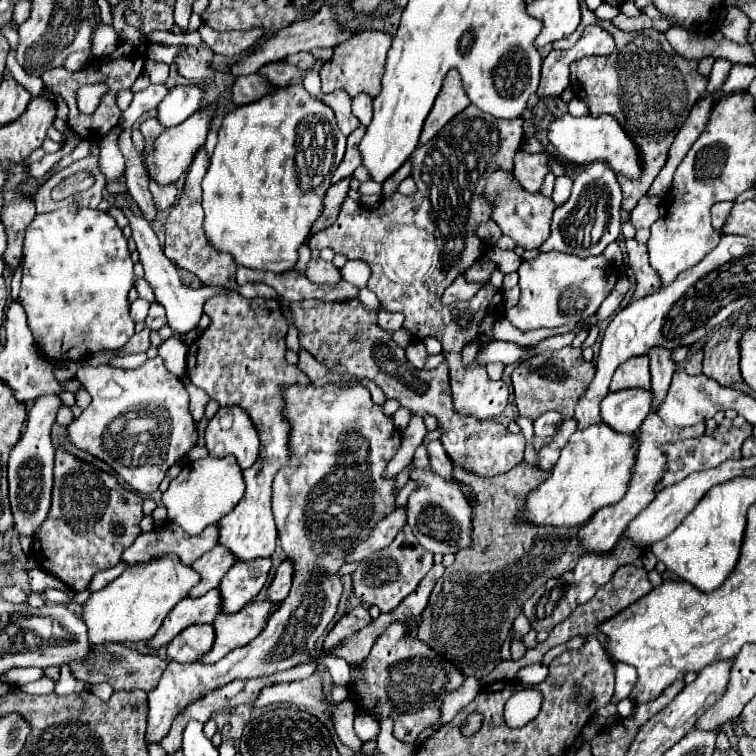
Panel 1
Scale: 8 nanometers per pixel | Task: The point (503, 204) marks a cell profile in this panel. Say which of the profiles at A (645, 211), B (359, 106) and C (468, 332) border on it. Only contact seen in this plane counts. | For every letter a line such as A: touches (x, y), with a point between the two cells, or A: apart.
A: apart
B: apart
C: touches (485, 190)

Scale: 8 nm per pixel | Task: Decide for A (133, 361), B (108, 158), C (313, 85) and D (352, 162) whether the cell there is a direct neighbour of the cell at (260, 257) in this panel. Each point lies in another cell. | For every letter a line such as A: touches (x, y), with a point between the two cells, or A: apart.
A: apart
B: apart
C: touches (308, 92)
D: touches (340, 161)

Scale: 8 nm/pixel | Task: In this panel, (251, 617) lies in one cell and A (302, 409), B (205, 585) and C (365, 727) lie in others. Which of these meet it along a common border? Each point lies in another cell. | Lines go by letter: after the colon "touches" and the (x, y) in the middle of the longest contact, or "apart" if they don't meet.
A: touches (238, 646)
B: apart
C: apart

